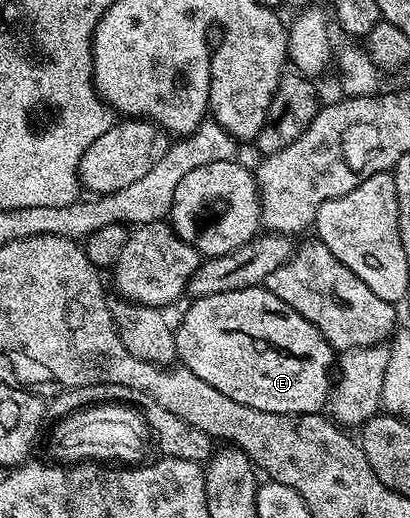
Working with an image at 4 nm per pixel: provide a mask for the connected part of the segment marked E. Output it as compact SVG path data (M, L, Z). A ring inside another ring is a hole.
M265 285L195 298L190 304L174 331L174 349L177 361L196 372L200 380L212 384L224 396L232 396L236 404L248 404L248 408L260 408L260 412L316 414L327 409L336 352L296 308L284 304L280 296L272 296Z

